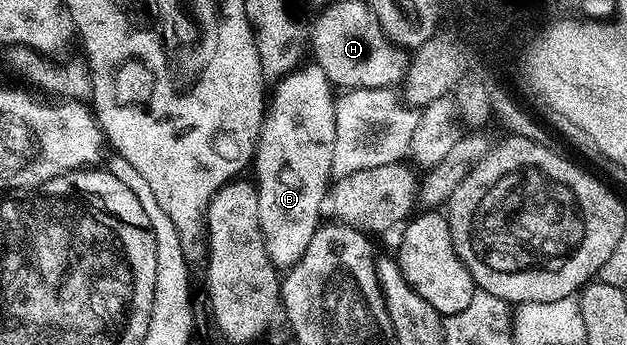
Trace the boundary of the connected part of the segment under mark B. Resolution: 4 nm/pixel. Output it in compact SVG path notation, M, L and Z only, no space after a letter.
M316 65L298 67L274 87L257 138L255 186L265 248L274 267L288 269L301 260L323 219L321 202L333 175L335 88Z

